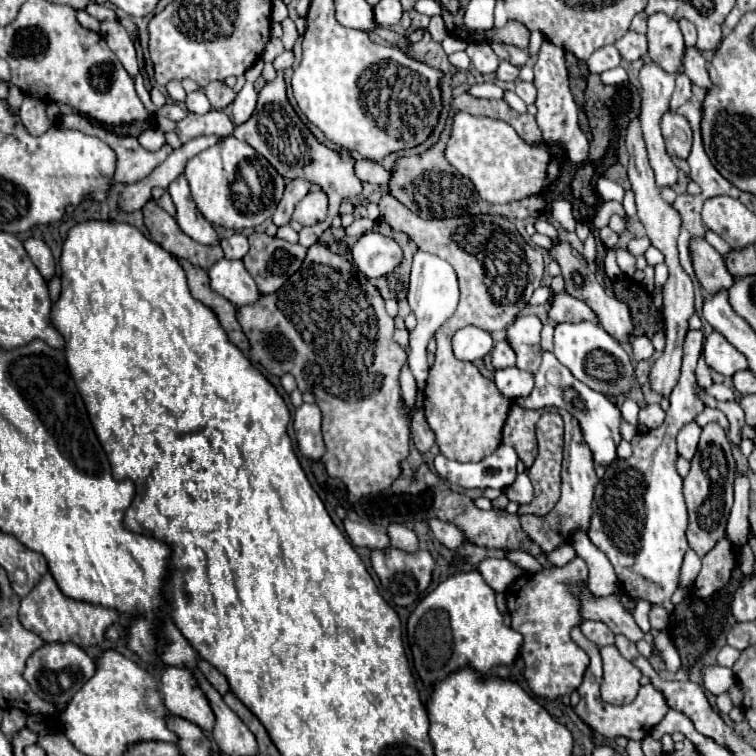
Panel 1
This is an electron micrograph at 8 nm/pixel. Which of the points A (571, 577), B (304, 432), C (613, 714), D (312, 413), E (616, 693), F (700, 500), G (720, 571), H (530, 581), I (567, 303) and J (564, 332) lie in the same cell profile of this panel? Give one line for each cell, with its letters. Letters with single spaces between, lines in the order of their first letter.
A H
B D
C
E
F
G
I
J

